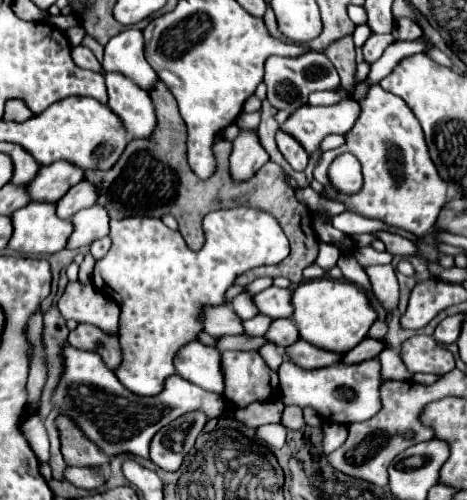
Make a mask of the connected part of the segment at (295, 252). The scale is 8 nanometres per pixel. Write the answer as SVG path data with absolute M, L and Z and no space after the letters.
M156 82L154 88L150 90L150 98L154 102L154 108L156 108L156 128L152 132L150 138L140 138L140 140L130 140L130 144L126 146L124 154L120 156L120 160L110 168L110 170L88 170L86 172L86 180L98 184L100 188L100 198L98 198L98 204L104 206L110 214L110 218L128 218L128 216L150 216L150 218L162 218L164 214L172 214L178 224L180 224L180 230L182 230L182 236L186 240L186 244L190 246L190 250L200 250L202 248L202 242L204 242L204 232L202 232L202 226L200 226L200 220L204 218L204 214L208 212L214 212L216 210L216 198L218 198L218 210L222 208L232 208L232 206L242 206L242 204L248 204L248 206L256 206L256 208L262 208L266 212L270 212L282 226L282 230L286 232L288 240L290 240L290 254L280 262L280 264L274 264L274 266L260 266L260 268L252 268L250 272L242 274L238 278L236 284L250 284L254 282L256 278L262 278L262 276L270 276L270 278L276 278L276 276L284 276L288 278L290 282L294 284L300 284L302 282L302 270L306 266L310 266L316 256L318 256L318 238L314 234L314 228L312 228L312 216L310 216L310 210L306 204L302 204L296 196L294 196L294 190L286 184L284 180L284 172L278 164L274 162L266 162L266 166L262 166L248 182L238 182L230 176L228 172L228 156L230 156L230 150L232 150L232 142L228 140L218 140L214 144L214 156L218 158L218 168L214 172L212 178L208 180L198 180L198 176L190 170L188 166L188 160L186 160L186 126L182 124L182 116L178 114L178 106L176 106L176 100L172 96L172 92L166 88L164 82Z

